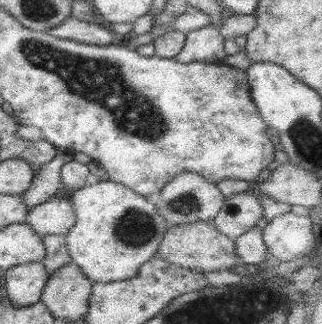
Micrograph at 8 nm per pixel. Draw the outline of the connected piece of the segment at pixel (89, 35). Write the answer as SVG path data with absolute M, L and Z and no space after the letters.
M72 16L66 18L62 24L46 30L46 33L96 46L108 46L121 41L121 36L114 33L108 25L82 21Z

